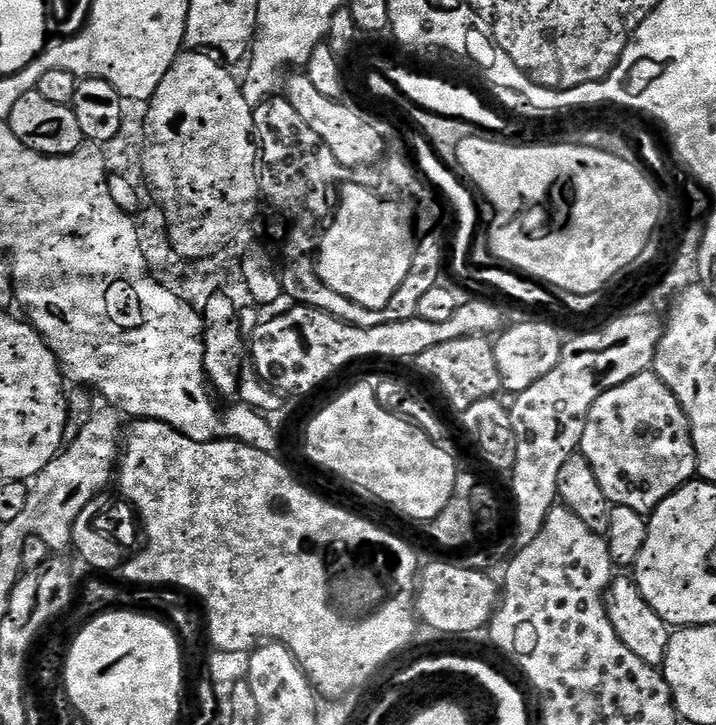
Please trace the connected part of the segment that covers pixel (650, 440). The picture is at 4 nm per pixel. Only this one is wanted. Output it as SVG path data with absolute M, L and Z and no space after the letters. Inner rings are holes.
M651 370L622 382L622 386L606 390L592 403L578 452L590 462L590 470L594 470L594 478L598 478L598 486L602 486L602 494L606 494L609 505L641 514L651 514L662 501L670 498L670 494L674 494L674 490L696 476L690 422L682 406L678 406L678 398L670 394L670 386Z

